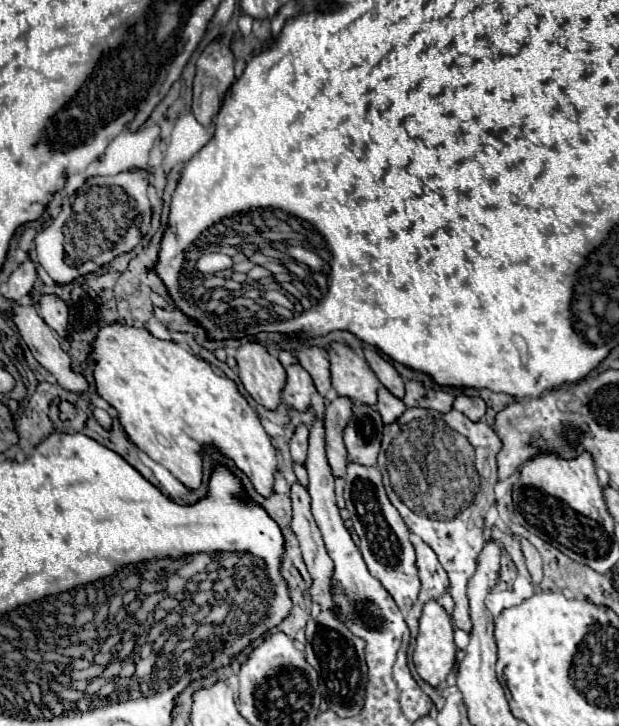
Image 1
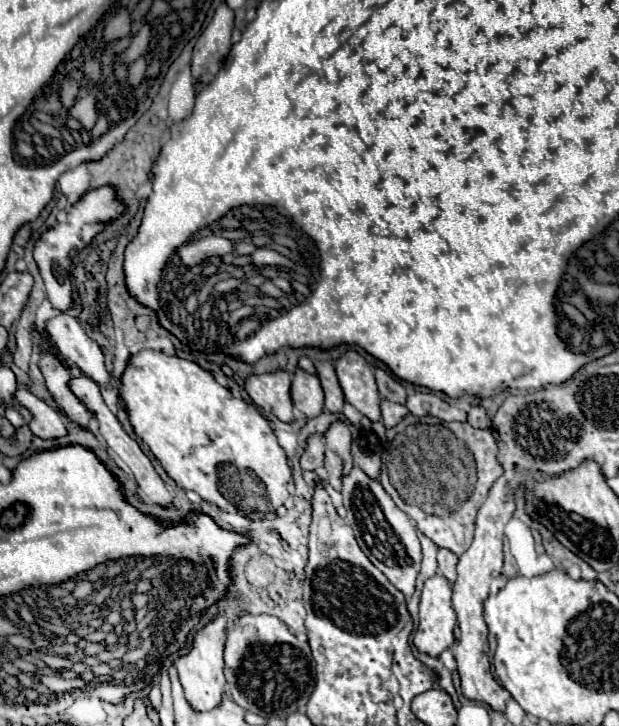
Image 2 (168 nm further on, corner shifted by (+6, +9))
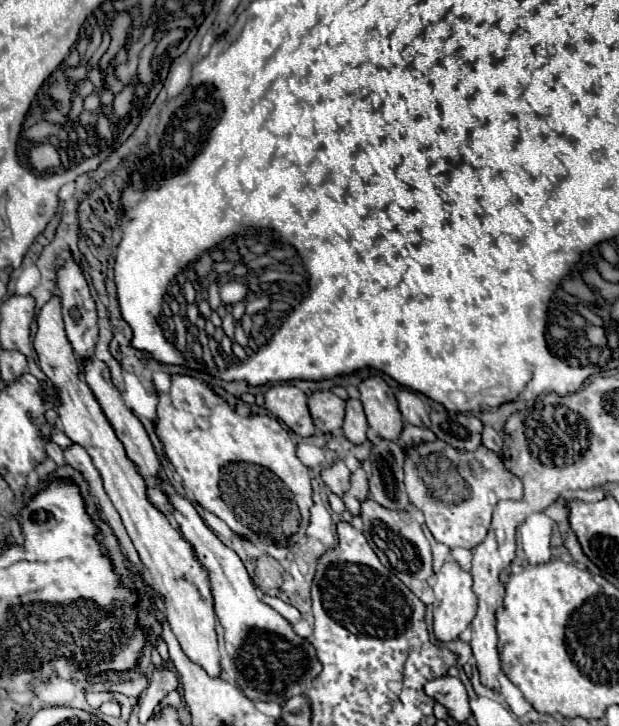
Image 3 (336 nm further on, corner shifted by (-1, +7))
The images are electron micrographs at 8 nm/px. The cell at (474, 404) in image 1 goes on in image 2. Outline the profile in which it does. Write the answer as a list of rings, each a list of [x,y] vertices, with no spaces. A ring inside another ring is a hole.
[[[482,406],[474,408],[468,412],[468,424],[472,428],[488,428],[488,416],[486,416],[486,410]]]

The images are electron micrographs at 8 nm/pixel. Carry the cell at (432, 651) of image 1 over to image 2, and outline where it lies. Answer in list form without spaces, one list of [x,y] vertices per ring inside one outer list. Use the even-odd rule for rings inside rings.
[[[438,572],[424,582],[420,600],[420,624],[414,646],[430,656],[440,656],[454,642],[456,612],[452,608],[452,586]]]

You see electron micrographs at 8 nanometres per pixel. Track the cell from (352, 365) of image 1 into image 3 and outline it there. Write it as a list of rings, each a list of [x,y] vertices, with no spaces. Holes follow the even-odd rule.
[[[375,374],[375,376],[367,376],[357,386],[357,390],[361,394],[361,404],[363,404],[369,426],[379,436],[397,440],[403,420],[401,420],[401,412],[397,408],[397,400],[391,386],[387,386],[387,382]]]

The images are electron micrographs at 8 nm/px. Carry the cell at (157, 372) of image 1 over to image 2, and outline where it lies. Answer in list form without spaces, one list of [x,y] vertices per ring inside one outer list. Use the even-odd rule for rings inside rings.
[[[156,350],[134,354],[130,366],[122,374],[120,396],[126,402],[128,418],[136,434],[150,446],[152,454],[178,488],[196,492],[202,500],[224,512],[242,514],[272,512],[272,490],[288,490],[286,484],[292,480],[292,468],[268,420],[258,410],[250,410],[244,400],[234,398],[230,390],[222,388],[212,374],[198,364]]]

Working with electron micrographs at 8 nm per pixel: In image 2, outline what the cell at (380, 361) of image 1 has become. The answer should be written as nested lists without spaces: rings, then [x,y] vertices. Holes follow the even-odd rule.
[[[376,370],[376,384],[378,384],[378,390],[380,390],[380,396],[390,400],[390,402],[396,402],[396,404],[406,404],[406,390],[404,386],[394,380],[390,374],[386,374],[384,370]]]

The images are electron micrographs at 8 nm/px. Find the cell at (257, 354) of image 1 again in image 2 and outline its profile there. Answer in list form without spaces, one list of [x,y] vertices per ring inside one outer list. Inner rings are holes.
[[[284,370],[252,376],[246,380],[246,392],[250,394],[252,402],[260,410],[274,414],[282,422],[294,420],[290,386],[292,386],[292,380]]]

